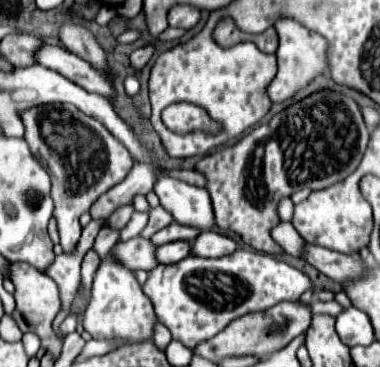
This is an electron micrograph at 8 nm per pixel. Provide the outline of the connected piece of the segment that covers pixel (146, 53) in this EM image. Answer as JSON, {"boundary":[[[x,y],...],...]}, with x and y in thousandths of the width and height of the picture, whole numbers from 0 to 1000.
{"boundary":[[[387,120],[387,125],[376,125],[376,131],[350,136],[350,142],[345,142],[345,174],[350,174],[355,185],[382,180],[382,174],[397,163],[403,142],[408,142],[408,125],[403,125],[403,120]]]}

